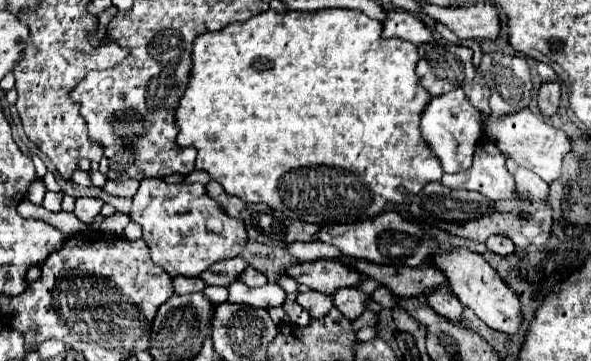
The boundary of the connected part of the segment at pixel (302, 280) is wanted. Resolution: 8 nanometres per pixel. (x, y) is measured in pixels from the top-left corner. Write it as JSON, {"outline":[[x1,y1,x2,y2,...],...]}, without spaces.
{"outline":[[316,260,316,262,296,262,286,266,286,274,294,278,298,284,306,284,308,288,324,294,332,294,342,286,354,286,360,280,360,274,348,266,344,266,338,260]]}

